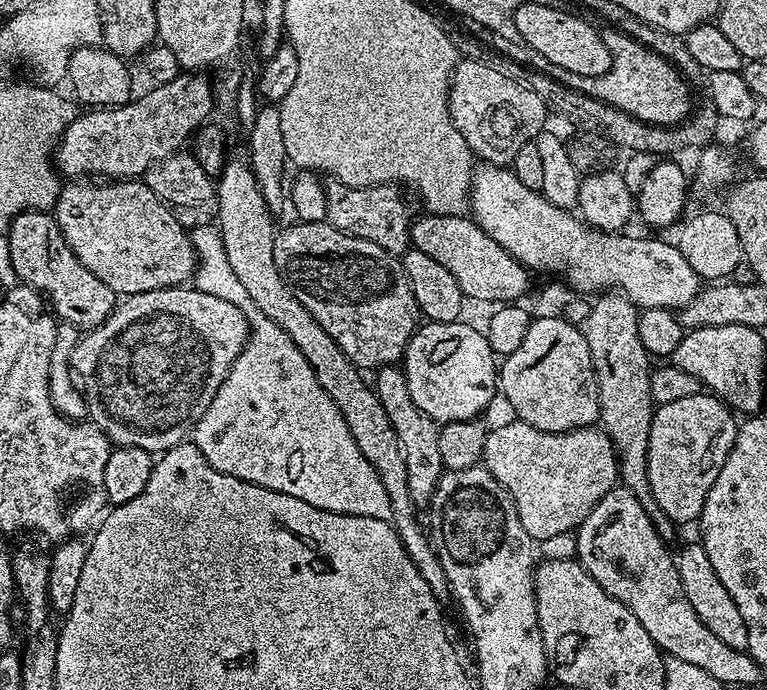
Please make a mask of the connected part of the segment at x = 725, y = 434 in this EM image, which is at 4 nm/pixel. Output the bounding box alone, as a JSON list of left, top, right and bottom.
[648,390,738,525]

